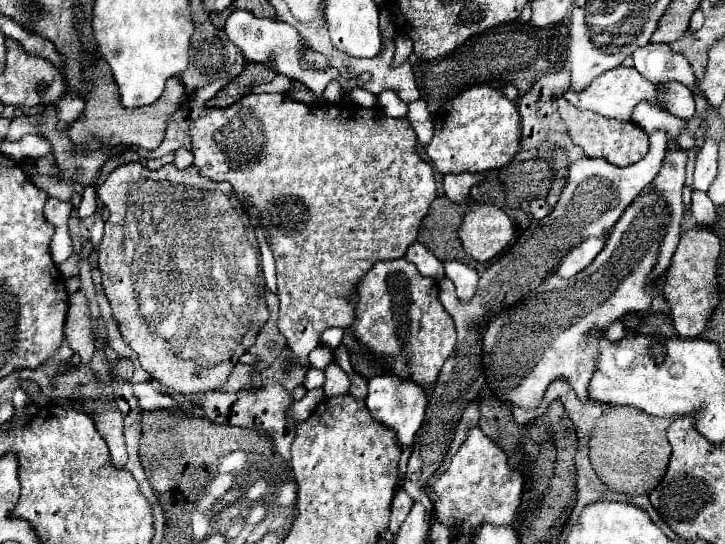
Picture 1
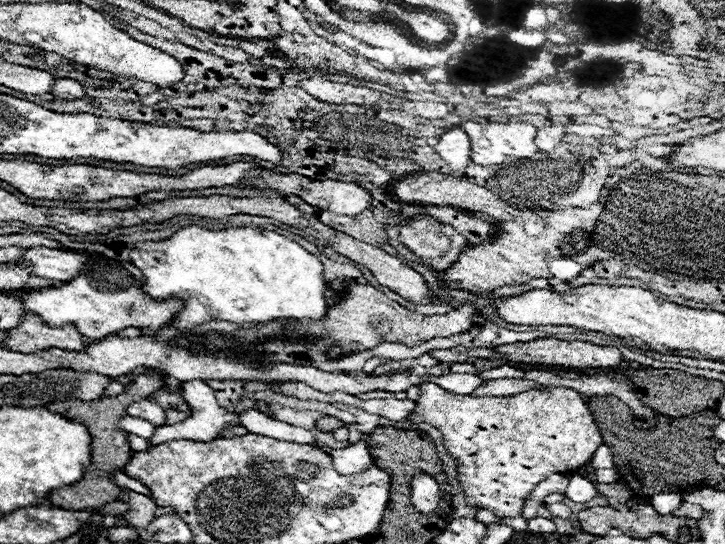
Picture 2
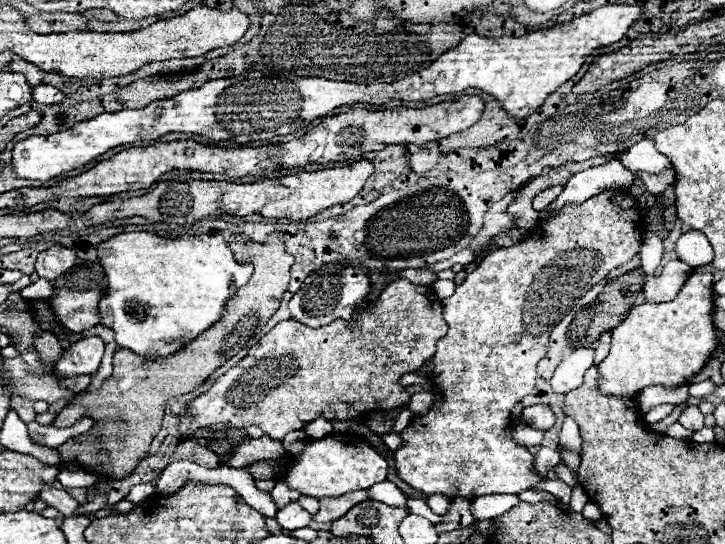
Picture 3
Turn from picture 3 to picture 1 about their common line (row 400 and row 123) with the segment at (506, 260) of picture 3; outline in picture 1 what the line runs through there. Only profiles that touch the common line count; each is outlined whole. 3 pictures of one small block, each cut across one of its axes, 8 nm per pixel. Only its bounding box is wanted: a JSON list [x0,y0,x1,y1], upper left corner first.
[424,86,520,174]

